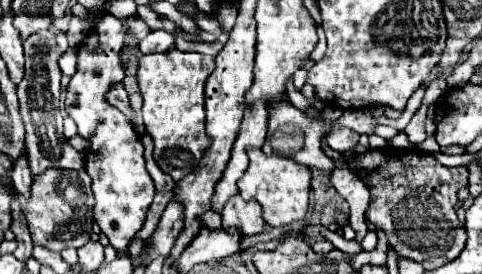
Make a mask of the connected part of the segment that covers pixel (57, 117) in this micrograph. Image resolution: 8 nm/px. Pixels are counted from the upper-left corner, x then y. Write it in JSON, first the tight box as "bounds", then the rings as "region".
{"bounds":[17,32,85,176],"region":[[[37,32],[37,34],[31,34],[23,42],[23,46],[25,46],[25,76],[17,86],[17,98],[19,98],[19,112],[25,122],[25,146],[27,146],[27,158],[31,164],[31,174],[35,176],[45,168],[77,170],[77,166],[83,166],[85,154],[77,152],[63,136],[63,118],[59,112],[61,70],[57,60],[69,48],[67,36],[63,32],[59,34]]]}

